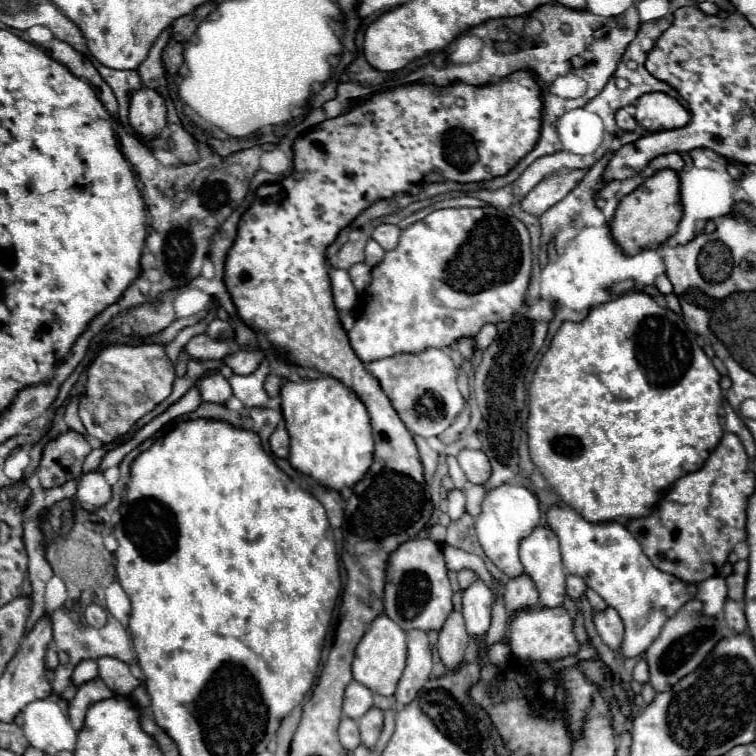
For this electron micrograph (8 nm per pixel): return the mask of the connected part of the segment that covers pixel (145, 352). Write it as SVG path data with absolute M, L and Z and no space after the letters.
M111 344L103 348L87 372L85 394L81 396L79 402L79 418L87 430L87 436L105 444L127 434L137 420L149 414L157 404L161 404L171 394L173 380L175 380L175 366L165 356L165 346L161 344L137 344L137 346Z

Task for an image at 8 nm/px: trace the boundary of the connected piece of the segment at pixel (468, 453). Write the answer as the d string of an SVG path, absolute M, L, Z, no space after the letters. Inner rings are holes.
M463 448L457 454L457 460L465 472L465 476L475 482L475 484L485 484L491 476L491 468L489 468L489 458L485 456L485 452L481 450L469 450Z

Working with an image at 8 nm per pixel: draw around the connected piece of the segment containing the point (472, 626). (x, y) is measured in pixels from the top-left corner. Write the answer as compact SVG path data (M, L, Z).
M481 578L463 590L463 616L471 638L479 638L489 630L491 624L493 594Z

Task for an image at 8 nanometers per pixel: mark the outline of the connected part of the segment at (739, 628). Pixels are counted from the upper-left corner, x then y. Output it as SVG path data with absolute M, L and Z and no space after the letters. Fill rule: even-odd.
M727 600L723 616L725 616L725 622L727 622L727 626L733 634L741 634L741 632L747 630L747 620L745 620L745 614L743 614L743 602Z

